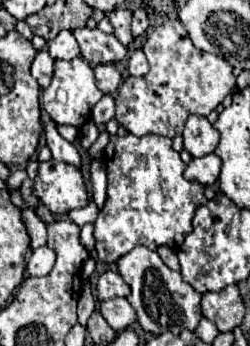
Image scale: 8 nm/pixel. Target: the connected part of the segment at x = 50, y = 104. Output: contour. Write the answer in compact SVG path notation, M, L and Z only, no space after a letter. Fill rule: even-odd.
M81 56L73 60L55 60L55 74L51 86L43 90L43 108L53 118L53 122L81 128L89 120L91 108L97 104L101 96L103 92L95 86L93 68L89 66L89 62L85 62Z

